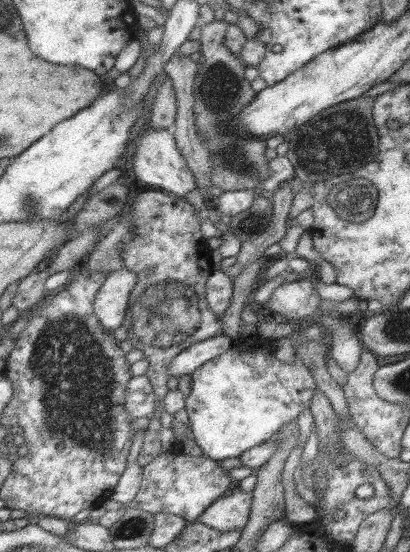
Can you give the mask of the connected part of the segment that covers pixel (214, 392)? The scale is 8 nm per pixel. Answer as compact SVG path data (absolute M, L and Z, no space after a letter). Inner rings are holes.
M260 336L252 340L239 340L236 346L202 364L191 373L190 391L184 396L184 410L188 427L193 434L192 443L199 446L204 456L213 461L239 457L245 450L269 441L287 421L293 420L302 408L308 408L315 386L309 369L295 358L291 363L282 363L274 357L268 346L267 354L261 353Z

